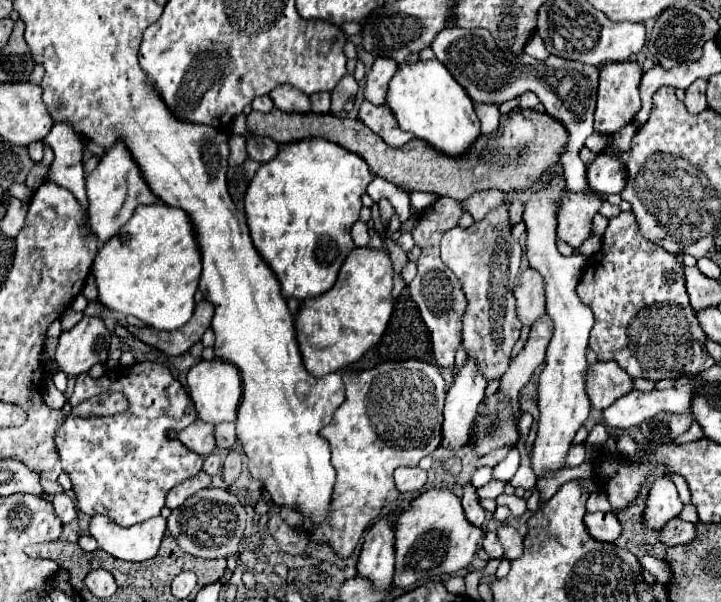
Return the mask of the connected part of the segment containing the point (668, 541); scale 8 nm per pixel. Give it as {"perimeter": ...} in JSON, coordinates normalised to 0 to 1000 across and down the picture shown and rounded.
{"perimeter":[[[943,860],[929,864],[929,870],[924,870],[915,880],[915,900],[924,907],[940,907],[940,904],[954,904],[960,900],[965,890],[965,877],[957,867],[949,867]]]}

